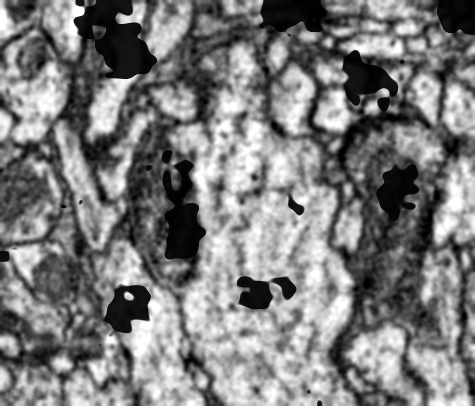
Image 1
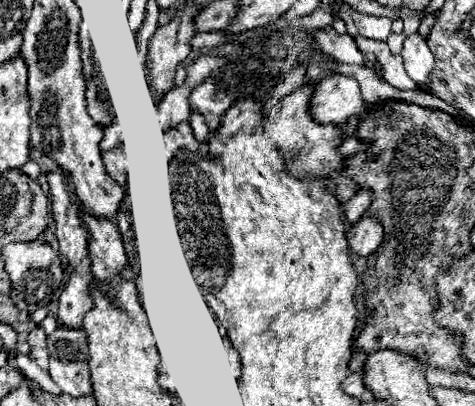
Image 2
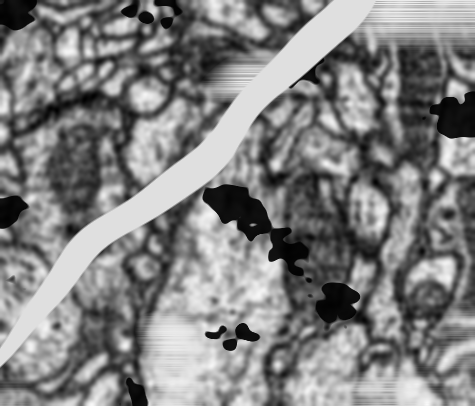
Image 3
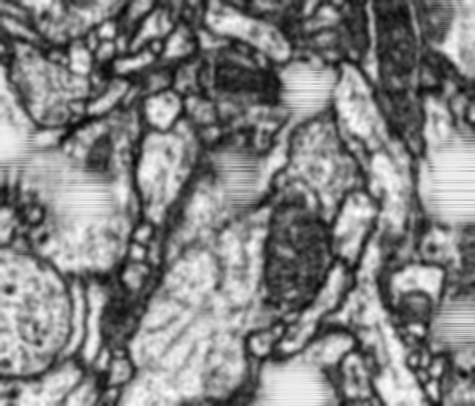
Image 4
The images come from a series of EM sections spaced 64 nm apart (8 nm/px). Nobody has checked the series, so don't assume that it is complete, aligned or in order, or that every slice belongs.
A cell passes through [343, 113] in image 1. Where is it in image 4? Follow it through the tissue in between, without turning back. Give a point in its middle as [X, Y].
[161, 112]

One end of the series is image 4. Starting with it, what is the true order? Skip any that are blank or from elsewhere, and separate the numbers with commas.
4, 3, 2, 1

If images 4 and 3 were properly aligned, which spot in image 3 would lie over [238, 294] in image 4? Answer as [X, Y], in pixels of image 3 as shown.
[254, 306]

